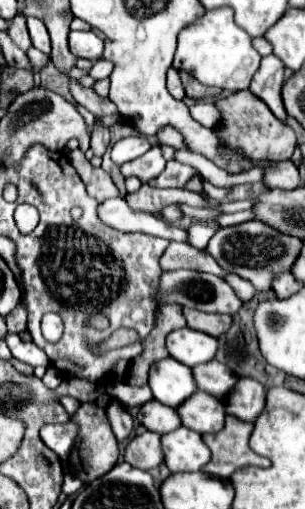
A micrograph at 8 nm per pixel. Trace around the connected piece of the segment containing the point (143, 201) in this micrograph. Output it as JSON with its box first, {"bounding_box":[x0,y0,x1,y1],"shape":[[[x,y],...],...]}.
{"bounding_box":[125,182,213,214],"shape":[[[143,182],[137,192],[127,194],[125,200],[127,200],[127,204],[129,204],[133,210],[143,210],[143,212],[151,212],[151,214],[159,214],[163,206],[175,204],[175,202],[185,202],[185,204],[195,206],[195,208],[213,208],[207,198],[201,198],[201,196],[195,194],[195,192],[179,190],[179,188],[163,190],[163,188],[151,186],[151,184],[147,184],[147,182]]]}

